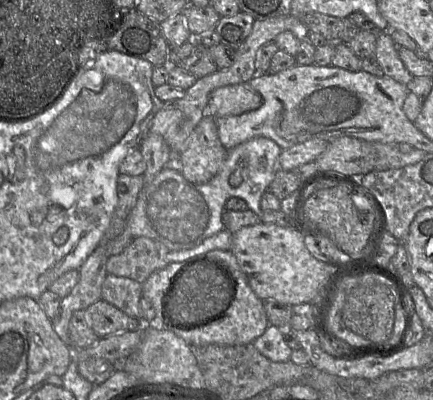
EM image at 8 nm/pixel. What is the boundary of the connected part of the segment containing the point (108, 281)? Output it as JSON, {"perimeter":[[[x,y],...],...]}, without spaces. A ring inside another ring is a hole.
{"perimeter":[[[107,274],[101,287],[101,299],[139,320],[141,296],[141,284],[126,277]]]}

